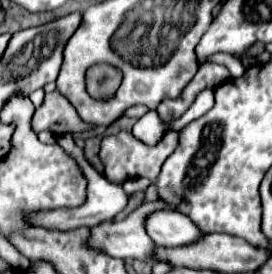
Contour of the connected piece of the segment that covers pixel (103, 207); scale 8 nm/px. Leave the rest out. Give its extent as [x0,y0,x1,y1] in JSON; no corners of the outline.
[24,135,128,229]

